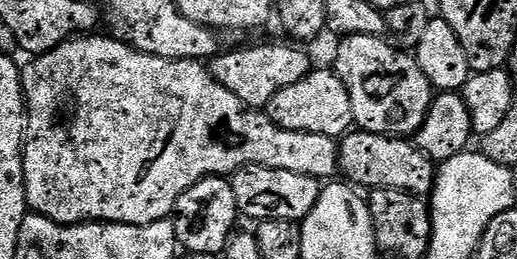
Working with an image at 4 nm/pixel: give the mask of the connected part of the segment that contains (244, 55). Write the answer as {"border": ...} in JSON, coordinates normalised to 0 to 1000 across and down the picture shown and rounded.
{"border":[[[559,158],[549,162],[497,166],[491,181],[466,181],[460,197],[439,201],[437,193],[410,232],[410,282],[431,332],[447,344],[447,359],[455,359],[455,375],[468,382],[480,413],[518,417],[532,359],[555,344],[555,328],[571,328],[586,313],[586,297],[594,297],[609,259],[603,220],[582,185],[588,178],[569,174]]]}

